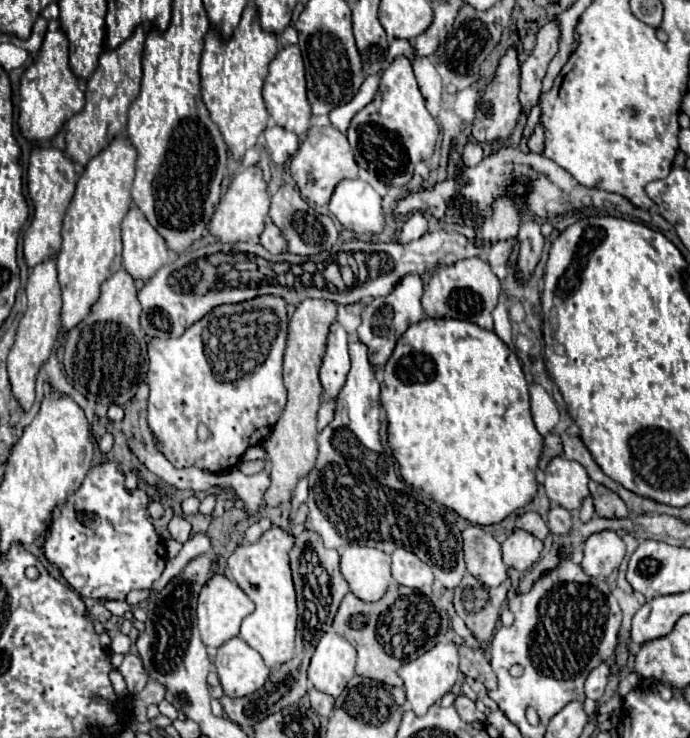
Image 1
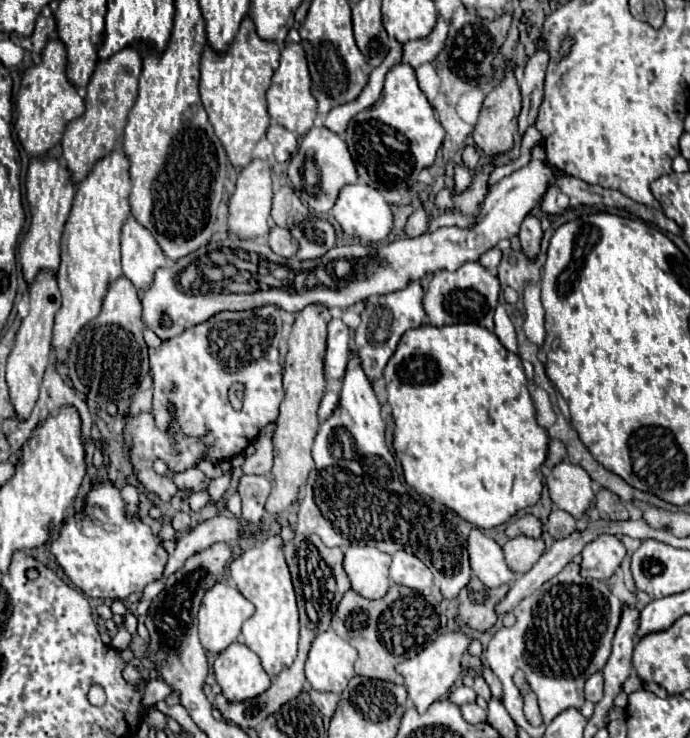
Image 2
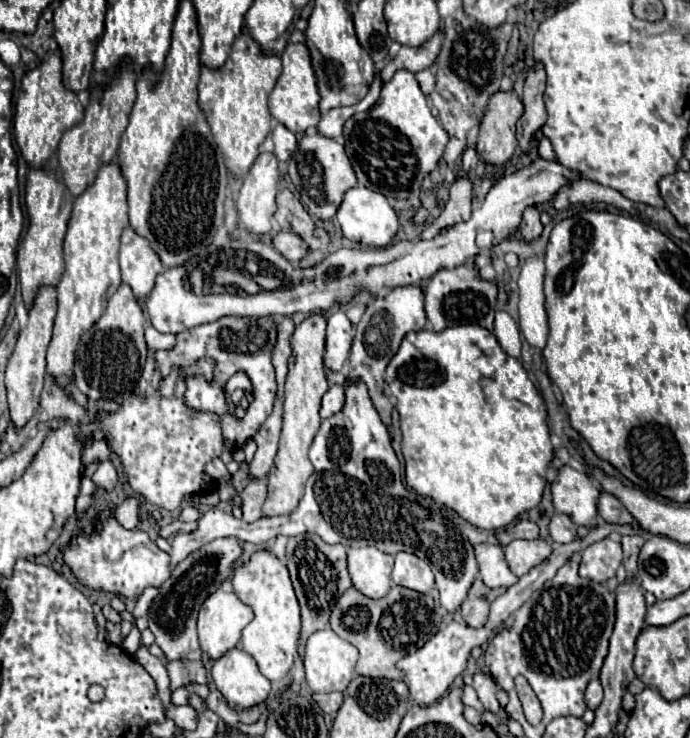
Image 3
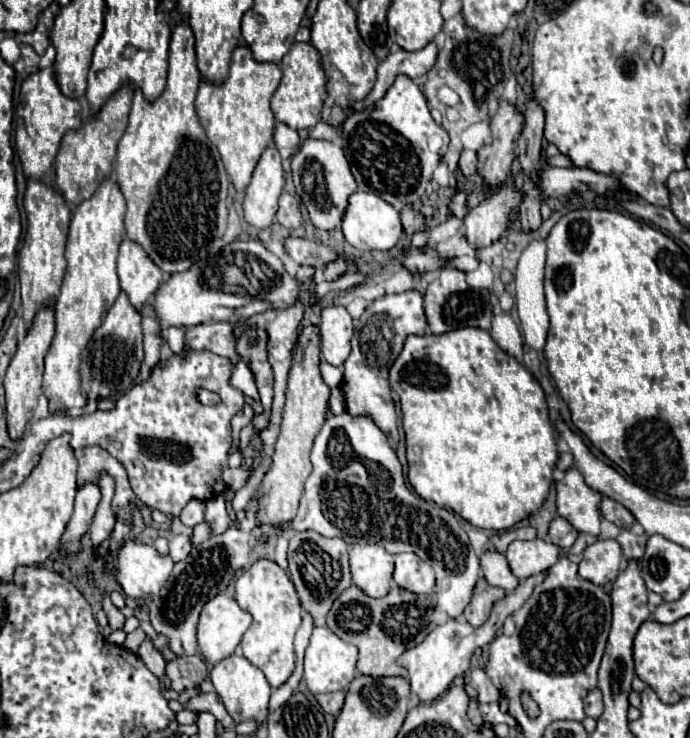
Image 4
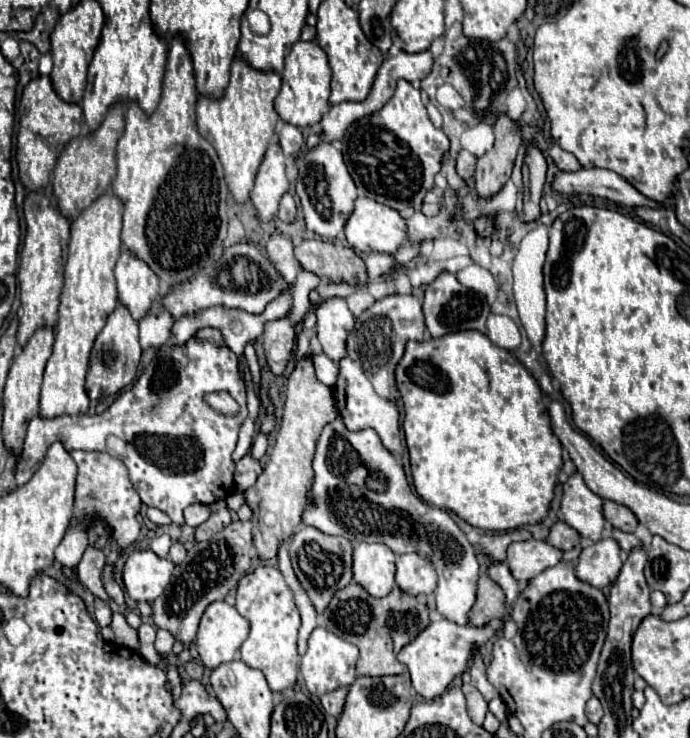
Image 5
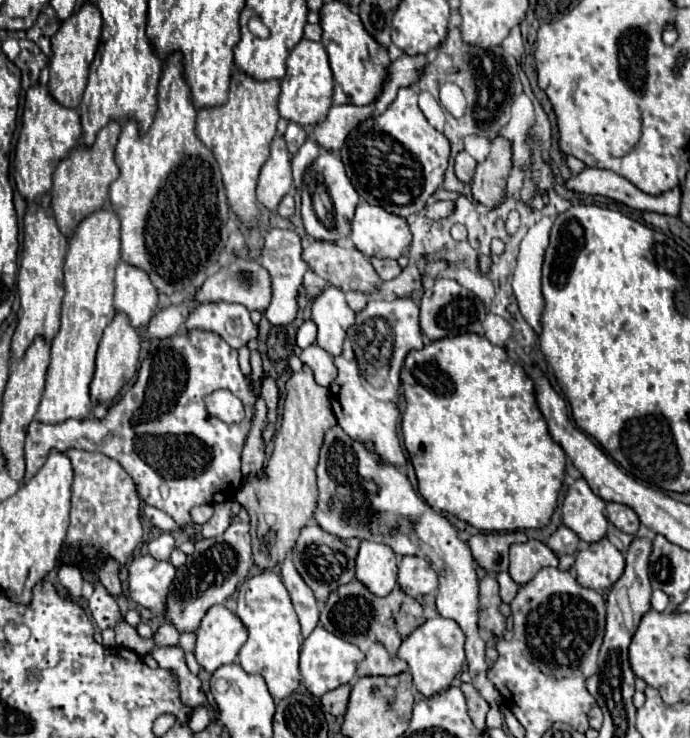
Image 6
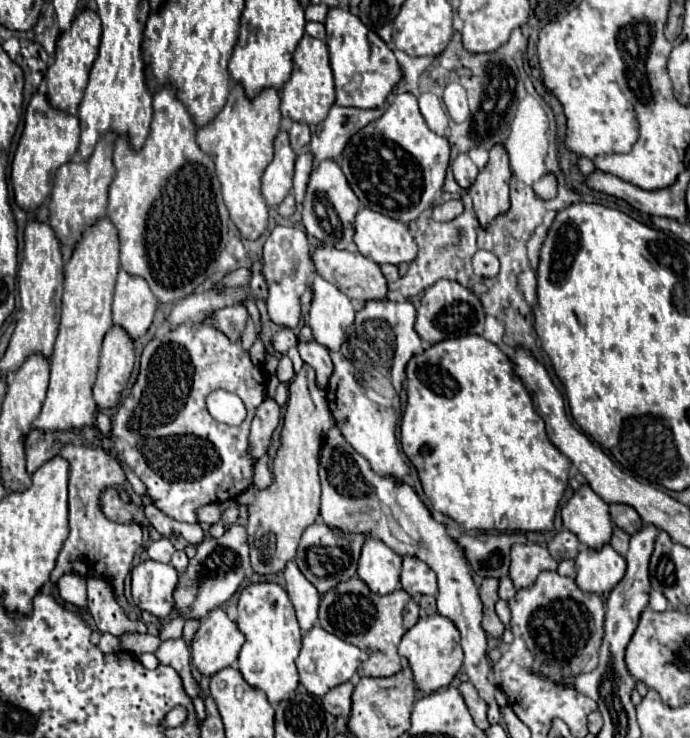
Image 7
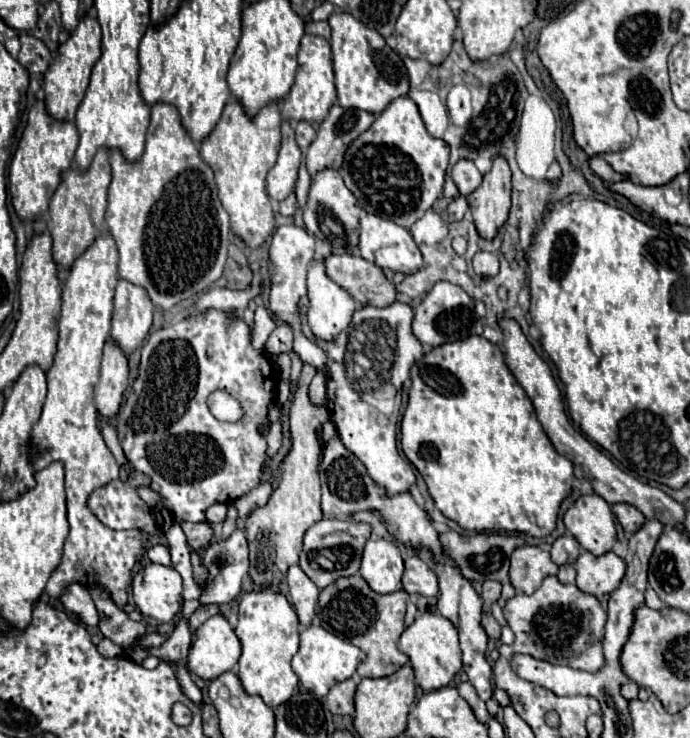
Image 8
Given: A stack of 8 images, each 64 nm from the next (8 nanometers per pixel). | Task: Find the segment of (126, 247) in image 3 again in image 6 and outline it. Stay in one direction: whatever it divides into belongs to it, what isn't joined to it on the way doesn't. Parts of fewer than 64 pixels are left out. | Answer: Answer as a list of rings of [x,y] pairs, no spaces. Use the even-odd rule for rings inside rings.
[[[124,260],[116,268],[116,312],[128,314],[134,328],[148,324],[158,304],[158,290],[146,270],[132,266]]]

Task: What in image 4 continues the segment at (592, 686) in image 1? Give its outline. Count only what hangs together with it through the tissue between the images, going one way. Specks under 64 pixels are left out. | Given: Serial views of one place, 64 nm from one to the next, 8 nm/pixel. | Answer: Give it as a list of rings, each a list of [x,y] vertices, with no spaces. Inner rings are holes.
[[[592,688],[584,700],[586,704],[586,714],[592,718],[598,718],[602,714],[602,694],[598,688]]]

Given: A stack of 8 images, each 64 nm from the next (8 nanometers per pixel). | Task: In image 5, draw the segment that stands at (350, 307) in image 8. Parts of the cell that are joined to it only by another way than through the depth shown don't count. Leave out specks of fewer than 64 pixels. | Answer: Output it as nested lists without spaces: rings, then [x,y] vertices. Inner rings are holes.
[[[330,298],[316,306],[318,316],[318,340],[324,354],[332,362],[340,362],[346,352],[346,338],[354,328],[354,316],[350,314],[342,298]]]

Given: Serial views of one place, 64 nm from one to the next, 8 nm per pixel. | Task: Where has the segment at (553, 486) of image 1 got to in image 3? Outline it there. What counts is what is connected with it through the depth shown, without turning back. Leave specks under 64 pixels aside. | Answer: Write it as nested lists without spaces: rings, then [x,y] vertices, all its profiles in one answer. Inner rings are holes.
[[[566,464],[558,470],[550,490],[556,512],[568,514],[578,526],[596,526],[596,500],[600,490],[586,472]]]

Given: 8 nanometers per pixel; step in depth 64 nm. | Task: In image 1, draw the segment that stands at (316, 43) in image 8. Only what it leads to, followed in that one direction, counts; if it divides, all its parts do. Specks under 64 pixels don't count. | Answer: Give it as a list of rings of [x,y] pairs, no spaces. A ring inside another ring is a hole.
[[[286,46],[276,54],[276,58],[270,62],[262,94],[264,94],[266,110],[278,126],[294,134],[304,134],[310,128],[310,106],[306,98],[304,62],[302,62],[302,54],[298,46]]]

